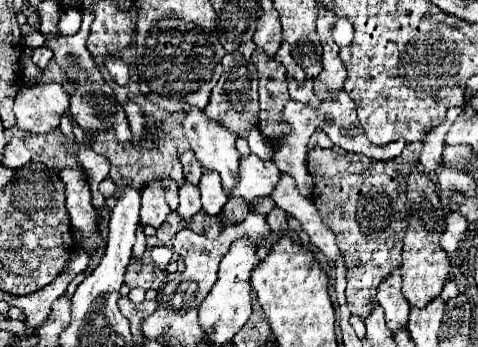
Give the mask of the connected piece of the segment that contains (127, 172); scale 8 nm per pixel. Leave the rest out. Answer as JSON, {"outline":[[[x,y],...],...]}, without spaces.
{"outline":[[[147,117],[147,131],[143,131],[139,143],[121,143],[115,131],[101,131],[93,135],[93,151],[105,155],[111,161],[109,177],[117,183],[117,187],[139,187],[143,189],[147,183],[155,179],[175,179],[179,185],[185,183],[183,167],[179,163],[179,153],[175,141],[157,127],[153,117]]]}

